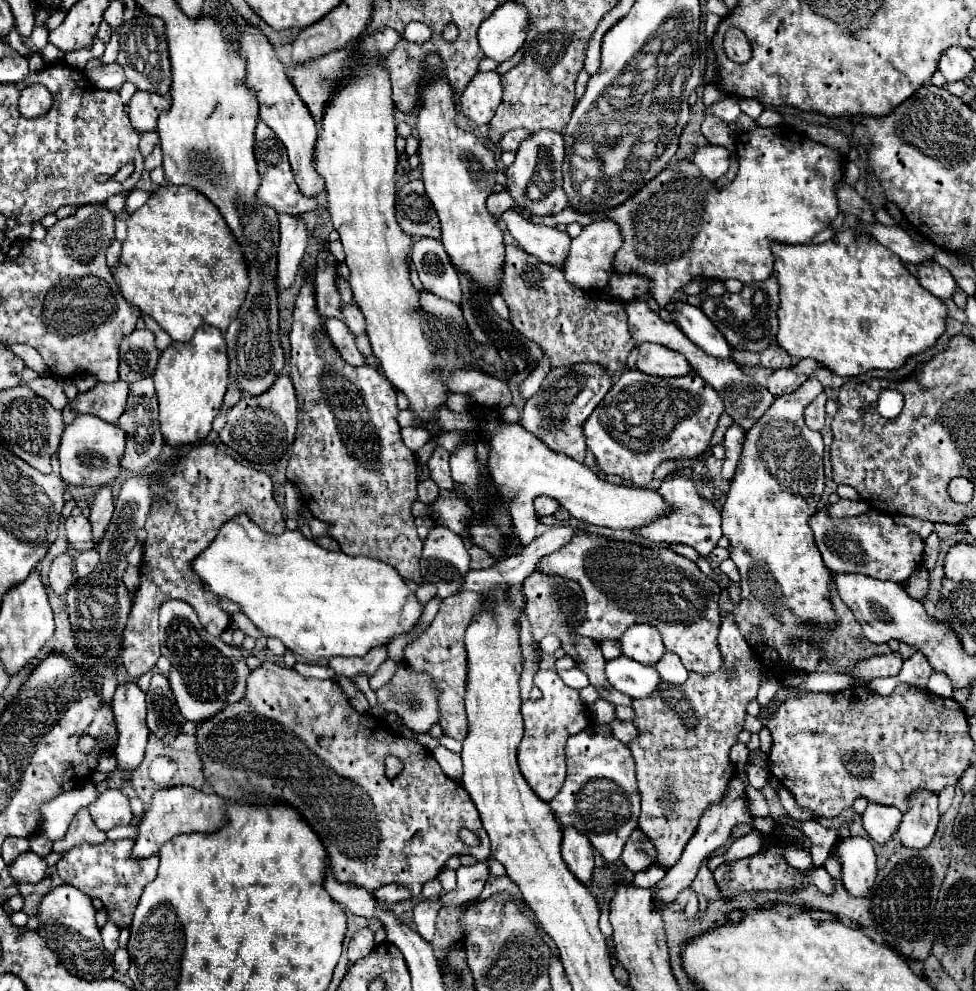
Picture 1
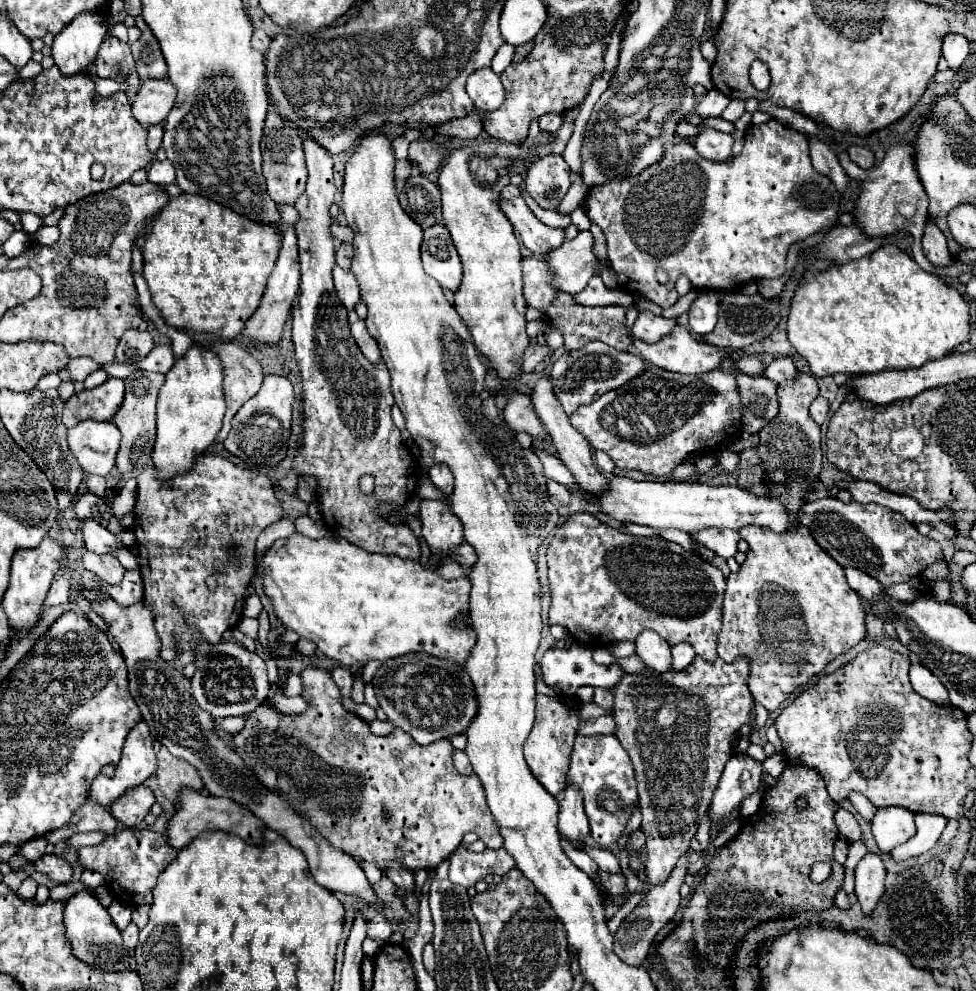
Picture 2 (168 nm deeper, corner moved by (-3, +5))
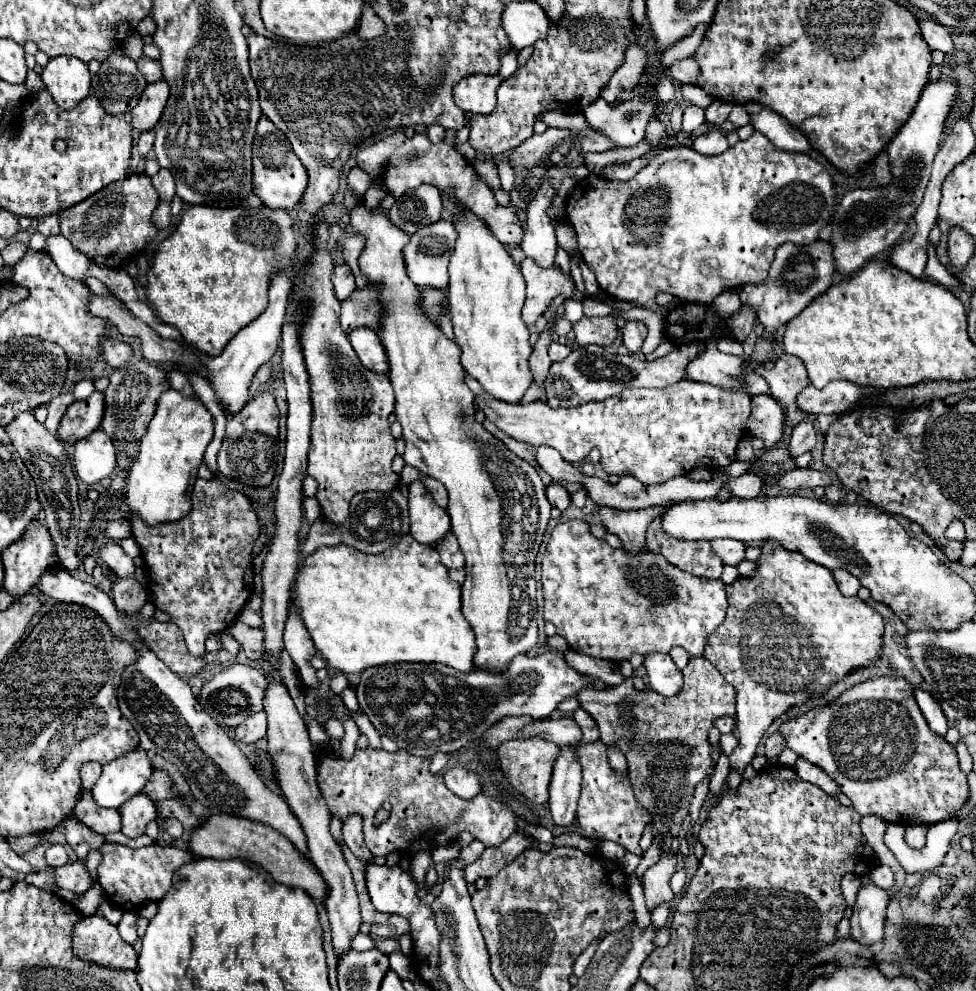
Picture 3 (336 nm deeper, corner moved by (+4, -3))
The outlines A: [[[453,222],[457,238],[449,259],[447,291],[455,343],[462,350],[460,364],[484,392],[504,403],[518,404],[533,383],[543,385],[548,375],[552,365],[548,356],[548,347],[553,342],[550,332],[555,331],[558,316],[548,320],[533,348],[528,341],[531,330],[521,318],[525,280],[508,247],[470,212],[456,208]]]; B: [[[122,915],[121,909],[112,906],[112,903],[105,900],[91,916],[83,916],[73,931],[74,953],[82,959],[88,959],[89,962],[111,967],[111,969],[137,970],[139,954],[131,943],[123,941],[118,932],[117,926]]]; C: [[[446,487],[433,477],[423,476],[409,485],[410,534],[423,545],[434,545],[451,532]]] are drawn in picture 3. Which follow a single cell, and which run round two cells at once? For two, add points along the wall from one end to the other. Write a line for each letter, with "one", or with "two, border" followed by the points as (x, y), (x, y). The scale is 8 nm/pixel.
A: two, border (533, 348), (528, 357), (528, 364), (534, 382)
B: two, border (92, 914), (103, 916), (117, 925)
C: two, border (422, 477), (424, 486), (431, 494), (433, 500), (446, 509)

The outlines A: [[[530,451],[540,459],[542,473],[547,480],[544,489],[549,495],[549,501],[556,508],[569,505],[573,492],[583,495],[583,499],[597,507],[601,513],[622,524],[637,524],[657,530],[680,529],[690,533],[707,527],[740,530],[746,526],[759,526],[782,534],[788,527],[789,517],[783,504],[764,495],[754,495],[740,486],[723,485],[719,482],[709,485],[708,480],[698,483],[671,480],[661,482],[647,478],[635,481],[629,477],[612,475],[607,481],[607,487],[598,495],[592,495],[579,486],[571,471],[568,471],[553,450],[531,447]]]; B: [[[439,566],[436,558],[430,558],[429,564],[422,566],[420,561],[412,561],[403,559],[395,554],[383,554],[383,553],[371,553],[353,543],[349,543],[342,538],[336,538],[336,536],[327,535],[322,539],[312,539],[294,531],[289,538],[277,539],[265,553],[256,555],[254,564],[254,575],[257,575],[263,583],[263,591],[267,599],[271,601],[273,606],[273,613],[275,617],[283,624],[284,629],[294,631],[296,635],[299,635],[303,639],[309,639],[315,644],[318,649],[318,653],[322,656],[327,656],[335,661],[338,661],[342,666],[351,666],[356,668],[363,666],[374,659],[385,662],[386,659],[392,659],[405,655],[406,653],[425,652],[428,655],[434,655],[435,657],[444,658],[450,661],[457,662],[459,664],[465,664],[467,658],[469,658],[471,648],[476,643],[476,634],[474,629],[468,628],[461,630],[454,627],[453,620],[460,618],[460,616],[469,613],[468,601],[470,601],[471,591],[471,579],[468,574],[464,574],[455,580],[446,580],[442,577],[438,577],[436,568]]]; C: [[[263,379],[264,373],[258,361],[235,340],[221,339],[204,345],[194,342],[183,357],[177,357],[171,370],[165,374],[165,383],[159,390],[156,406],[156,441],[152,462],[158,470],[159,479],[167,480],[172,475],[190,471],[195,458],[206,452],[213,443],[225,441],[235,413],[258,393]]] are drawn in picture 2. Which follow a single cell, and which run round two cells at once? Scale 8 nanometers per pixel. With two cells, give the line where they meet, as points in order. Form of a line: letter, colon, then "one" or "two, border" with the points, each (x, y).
A: two, border (547, 481), (549, 479), (556, 480), (571, 492)
B: one
C: two, border (203, 345), (207, 345), (220, 358), (223, 367), (222, 390), (225, 412), (215, 442)

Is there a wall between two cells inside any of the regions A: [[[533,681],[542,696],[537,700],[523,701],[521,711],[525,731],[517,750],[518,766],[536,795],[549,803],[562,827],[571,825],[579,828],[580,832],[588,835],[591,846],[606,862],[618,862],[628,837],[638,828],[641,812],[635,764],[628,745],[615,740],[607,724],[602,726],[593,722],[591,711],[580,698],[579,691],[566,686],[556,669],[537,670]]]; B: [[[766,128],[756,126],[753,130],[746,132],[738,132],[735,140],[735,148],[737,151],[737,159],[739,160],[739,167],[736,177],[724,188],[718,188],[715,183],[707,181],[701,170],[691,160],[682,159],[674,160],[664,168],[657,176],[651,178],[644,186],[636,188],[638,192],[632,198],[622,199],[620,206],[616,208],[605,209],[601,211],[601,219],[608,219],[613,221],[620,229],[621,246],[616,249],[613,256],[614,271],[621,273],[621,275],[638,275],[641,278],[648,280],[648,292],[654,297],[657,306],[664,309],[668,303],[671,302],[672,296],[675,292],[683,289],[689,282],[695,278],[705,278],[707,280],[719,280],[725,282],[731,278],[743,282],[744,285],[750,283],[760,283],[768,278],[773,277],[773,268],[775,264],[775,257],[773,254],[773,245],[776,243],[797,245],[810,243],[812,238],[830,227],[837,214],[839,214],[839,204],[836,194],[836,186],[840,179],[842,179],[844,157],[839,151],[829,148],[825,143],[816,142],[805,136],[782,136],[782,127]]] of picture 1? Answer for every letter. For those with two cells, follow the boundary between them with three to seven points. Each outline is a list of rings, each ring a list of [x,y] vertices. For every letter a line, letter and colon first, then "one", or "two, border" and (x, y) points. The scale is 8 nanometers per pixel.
A: two, border (592, 722), (567, 739), (564, 748), (565, 778), (550, 802)
B: one

